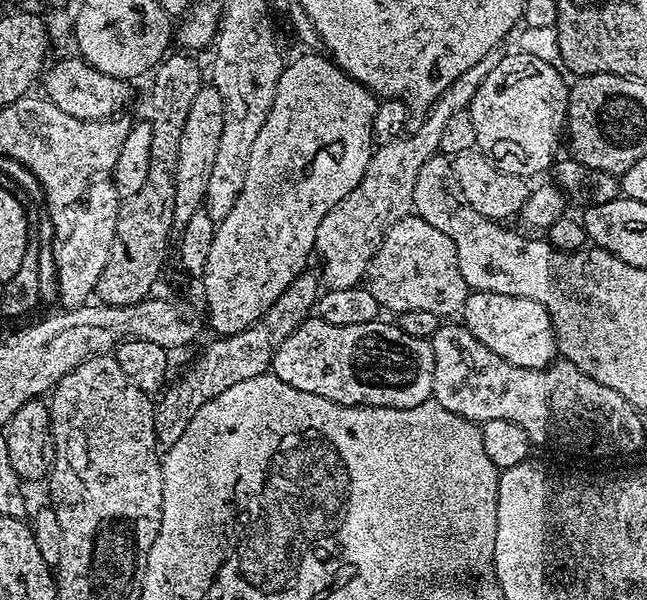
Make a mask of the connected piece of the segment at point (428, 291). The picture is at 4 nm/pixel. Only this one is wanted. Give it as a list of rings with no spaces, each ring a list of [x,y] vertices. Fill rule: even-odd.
[[[415,214],[402,218],[382,238],[378,250],[372,256],[368,264],[368,275],[366,287],[370,294],[380,304],[381,309],[392,311],[392,314],[399,314],[404,311],[428,310],[441,318],[452,318],[452,316],[463,309],[466,298],[469,294],[468,283],[462,278],[462,270],[458,270],[458,258],[454,242],[438,226],[430,226],[422,217]]]

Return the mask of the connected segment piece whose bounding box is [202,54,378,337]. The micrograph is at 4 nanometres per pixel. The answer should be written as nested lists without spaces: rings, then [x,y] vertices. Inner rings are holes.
[[[303,55],[298,57],[293,64],[291,61],[285,67],[284,73],[278,78],[278,86],[274,94],[274,102],[270,106],[270,114],[266,118],[266,123],[262,125],[262,131],[258,133],[254,147],[250,149],[250,166],[246,166],[246,183],[242,186],[242,194],[238,194],[238,202],[234,202],[234,210],[230,210],[230,214],[226,214],[226,218],[217,223],[214,246],[210,246],[210,258],[206,258],[202,277],[204,300],[208,303],[206,320],[210,328],[216,331],[214,333],[217,337],[232,336],[246,330],[252,323],[266,314],[278,296],[287,290],[287,287],[298,278],[301,272],[309,267],[308,255],[310,257],[313,255],[318,226],[322,222],[322,218],[326,218],[329,210],[338,202],[342,202],[346,198],[346,194],[350,194],[350,190],[354,190],[354,186],[358,186],[362,174],[366,174],[366,166],[374,151],[372,123],[378,103],[377,97],[369,92],[363,84],[347,76],[327,55]]]

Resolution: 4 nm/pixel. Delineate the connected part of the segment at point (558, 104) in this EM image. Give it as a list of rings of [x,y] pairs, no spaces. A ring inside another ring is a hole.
[[[519,50],[513,52],[513,56],[512,53],[505,54],[502,62],[498,62],[498,66],[486,74],[486,82],[478,86],[478,94],[474,94],[468,101],[466,110],[474,122],[476,148],[480,155],[506,174],[533,178],[539,172],[547,173],[558,160],[556,151],[566,132],[570,84],[569,81],[564,81],[565,73],[550,66],[550,62],[542,62],[542,58],[534,58],[534,54]]]

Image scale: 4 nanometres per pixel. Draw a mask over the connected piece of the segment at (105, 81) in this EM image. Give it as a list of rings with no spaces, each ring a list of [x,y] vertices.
[[[73,54],[69,60],[60,60],[43,73],[43,95],[58,110],[70,114],[79,120],[109,120],[111,116],[123,113],[124,107],[132,100],[132,84],[126,80],[119,80],[110,74],[102,74],[94,70],[79,55]]]

